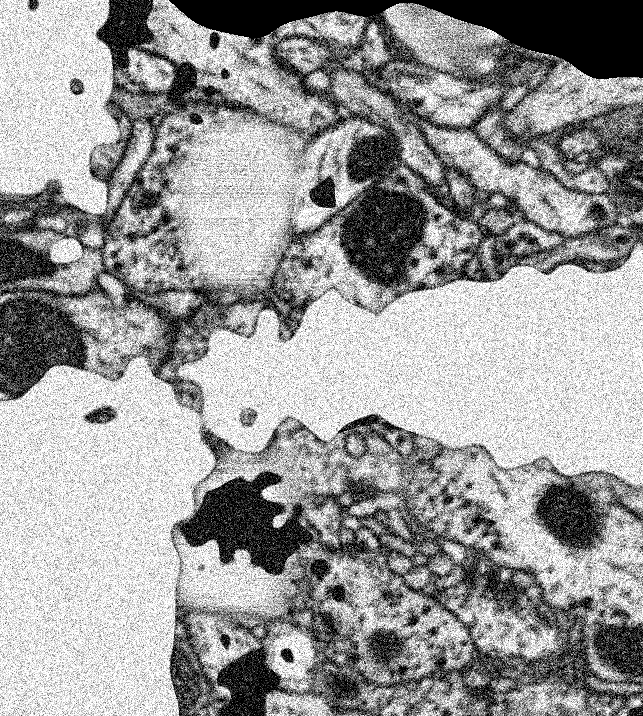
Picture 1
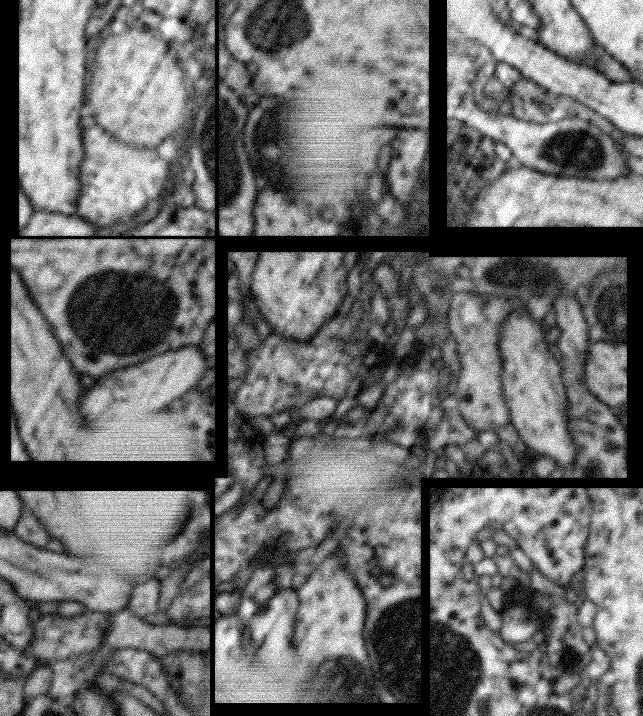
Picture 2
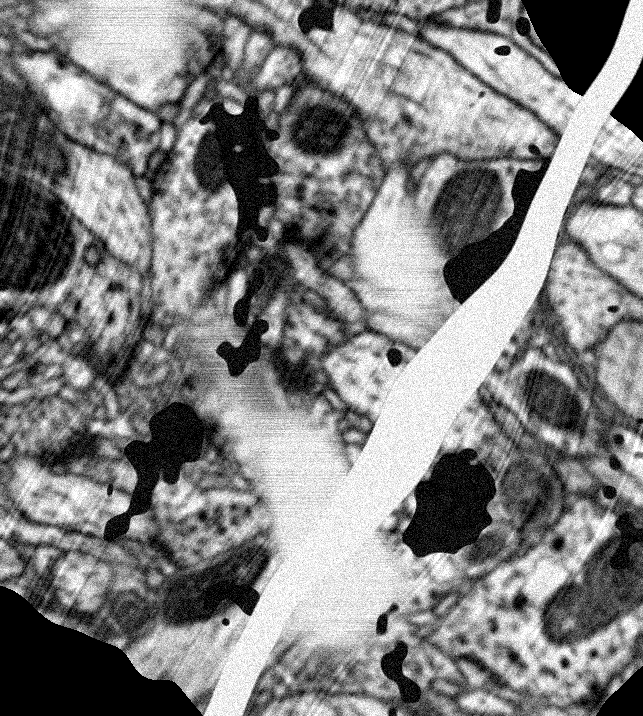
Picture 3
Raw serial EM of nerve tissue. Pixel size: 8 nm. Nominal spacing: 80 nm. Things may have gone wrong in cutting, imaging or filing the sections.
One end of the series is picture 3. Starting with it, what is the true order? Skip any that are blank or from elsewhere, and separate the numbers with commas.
3, 2, 1

